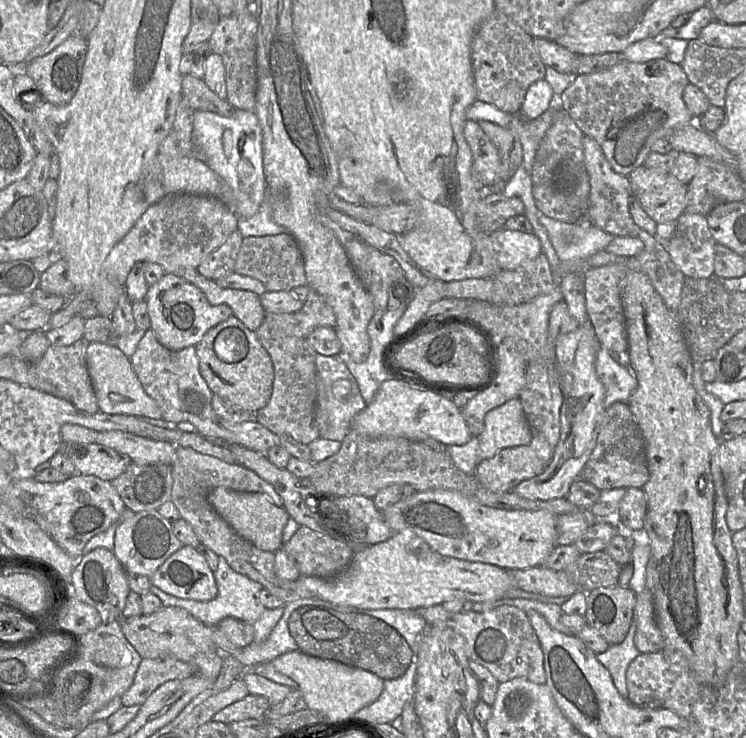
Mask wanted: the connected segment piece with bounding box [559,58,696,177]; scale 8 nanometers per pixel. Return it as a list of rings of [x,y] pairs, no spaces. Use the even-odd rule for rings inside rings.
[[[667,58],[651,60],[644,63],[620,61],[611,68],[599,72],[575,75],[573,77],[572,83],[559,97],[562,104],[562,109],[564,109],[570,115],[570,117],[574,120],[574,122],[581,129],[584,135],[593,138],[600,145],[603,154],[613,171],[620,175],[628,177],[628,175],[633,170],[644,164],[647,155],[651,152],[651,145],[656,139],[667,137],[667,134],[669,134],[671,130],[682,124],[688,124],[696,121],[696,119],[689,112],[683,101],[683,90],[688,83],[689,80],[685,72],[683,71],[681,65],[673,63]]]

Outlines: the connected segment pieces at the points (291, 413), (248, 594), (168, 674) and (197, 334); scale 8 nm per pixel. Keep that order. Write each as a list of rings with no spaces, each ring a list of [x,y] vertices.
[[[267,322],[256,330],[256,334],[269,353],[274,366],[274,382],[271,398],[266,406],[256,412],[257,421],[278,436],[289,436],[303,444],[320,438],[314,419],[319,379],[316,369],[317,352],[307,338],[279,335]]]
[[[219,556],[218,567],[214,571],[215,581],[218,589],[216,598],[210,601],[196,601],[181,599],[170,595],[154,585],[150,585],[150,592],[156,595],[163,606],[180,607],[188,611],[193,617],[206,625],[217,626],[221,620],[227,617],[237,618],[253,624],[254,643],[261,643],[267,639],[284,613],[284,606],[278,608],[265,608],[259,601],[258,594],[263,586],[250,578],[235,572],[226,559]]]
[[[173,656],[142,658],[131,687],[120,697],[122,705],[142,705],[163,683],[194,674],[194,668],[190,663]]]
[[[165,273],[160,280],[150,285],[146,295],[146,302],[152,331],[161,344],[173,351],[196,346],[207,331],[233,315],[231,307],[226,304],[211,305],[205,294],[197,286],[176,273]]]

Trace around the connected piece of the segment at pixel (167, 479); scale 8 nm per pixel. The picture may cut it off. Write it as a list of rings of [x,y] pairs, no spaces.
[[[132,462],[124,473],[110,482],[127,509],[133,512],[158,510],[171,500],[172,465]]]

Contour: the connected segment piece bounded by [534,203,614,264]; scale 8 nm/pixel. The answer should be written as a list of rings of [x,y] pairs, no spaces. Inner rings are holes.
[[[534,203],[534,208],[536,211],[536,216],[538,217],[540,223],[546,229],[549,240],[561,261],[561,264],[564,262],[584,262],[588,257],[596,254],[600,251],[605,250],[607,245],[614,239],[614,236],[599,229],[595,226],[592,226],[590,222],[587,221],[587,212],[586,218],[578,223],[565,223],[554,220],[545,216]]]

